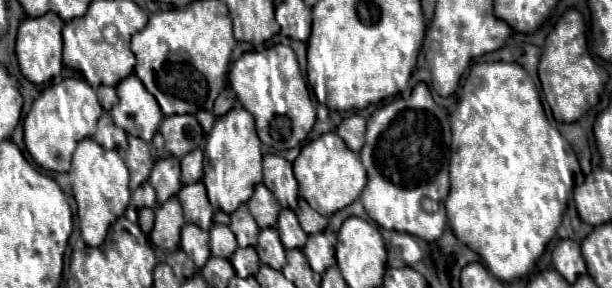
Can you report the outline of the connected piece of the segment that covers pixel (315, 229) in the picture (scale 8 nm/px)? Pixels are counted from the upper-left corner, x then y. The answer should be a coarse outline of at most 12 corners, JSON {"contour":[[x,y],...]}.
{"contour":[[298,199],[296,217],[308,235],[320,233],[328,219]]}

